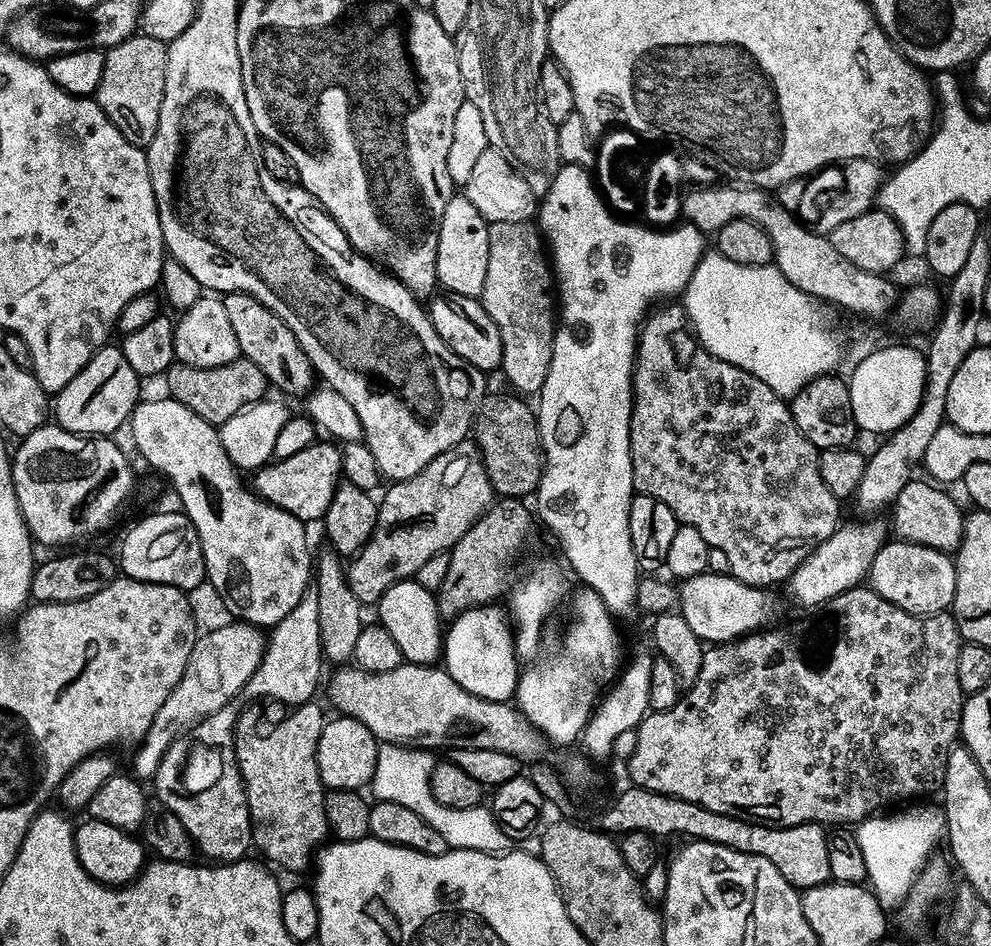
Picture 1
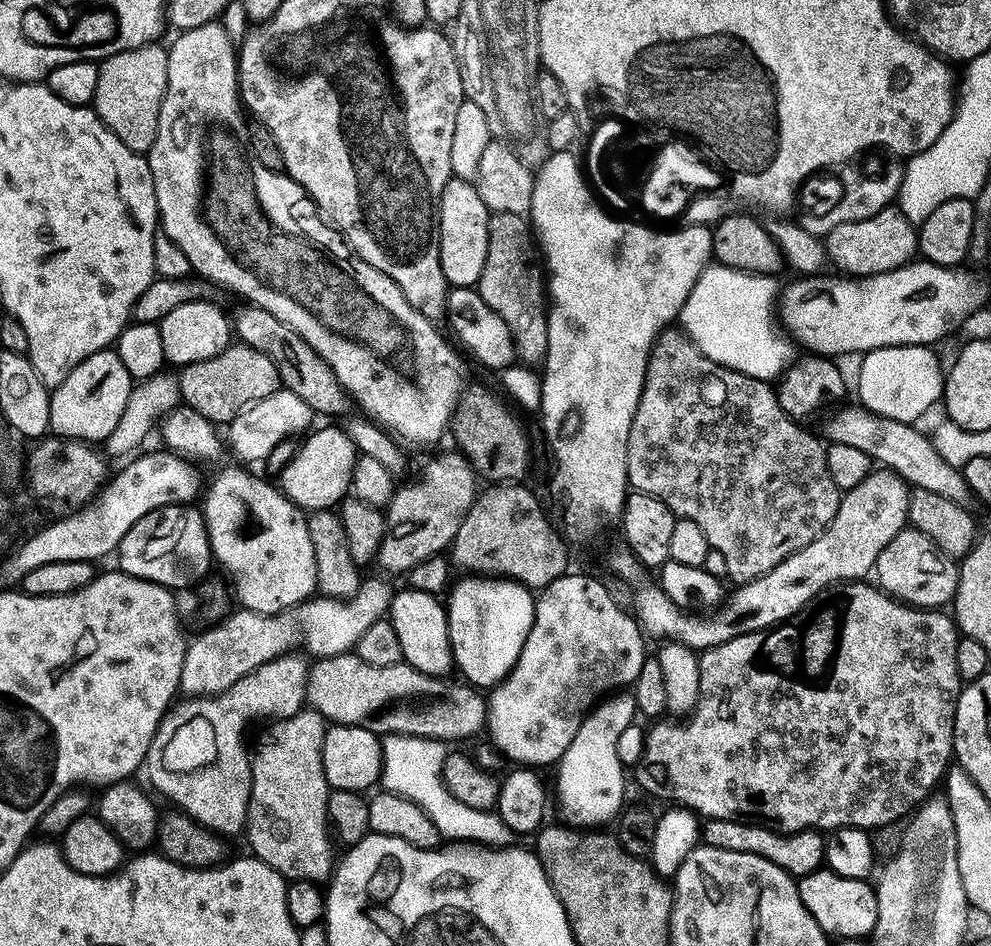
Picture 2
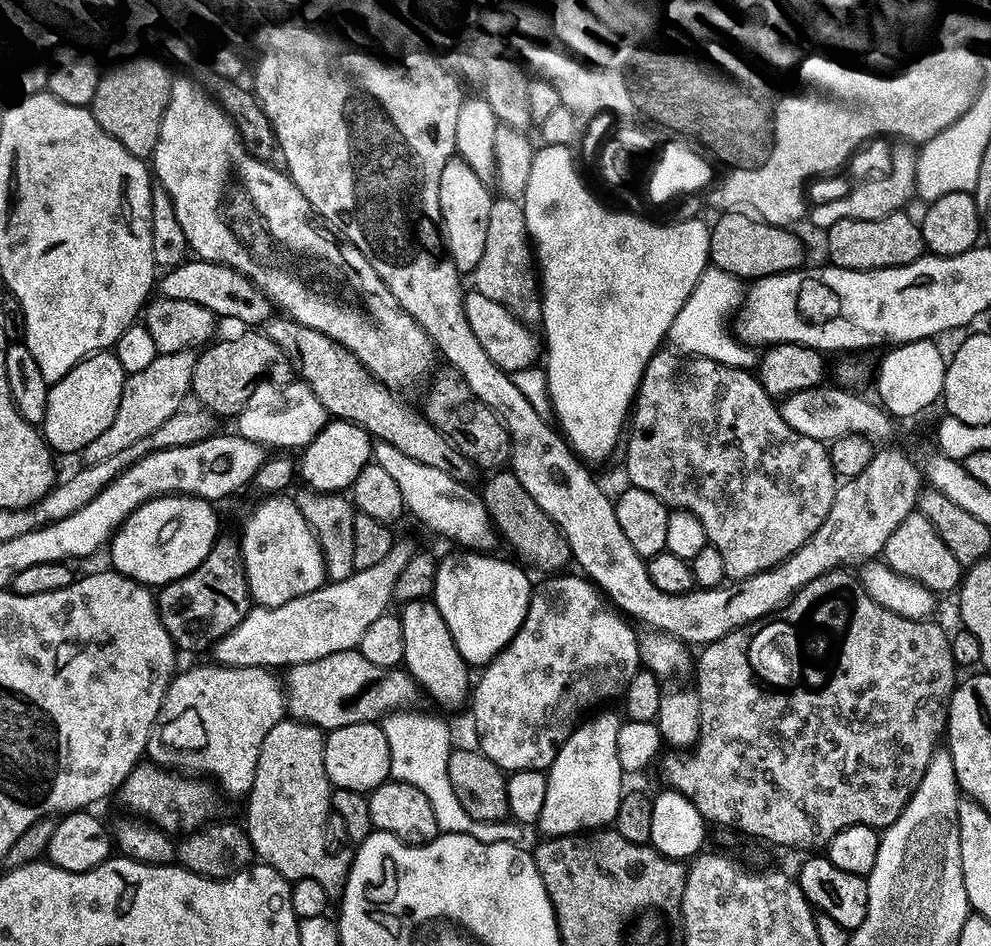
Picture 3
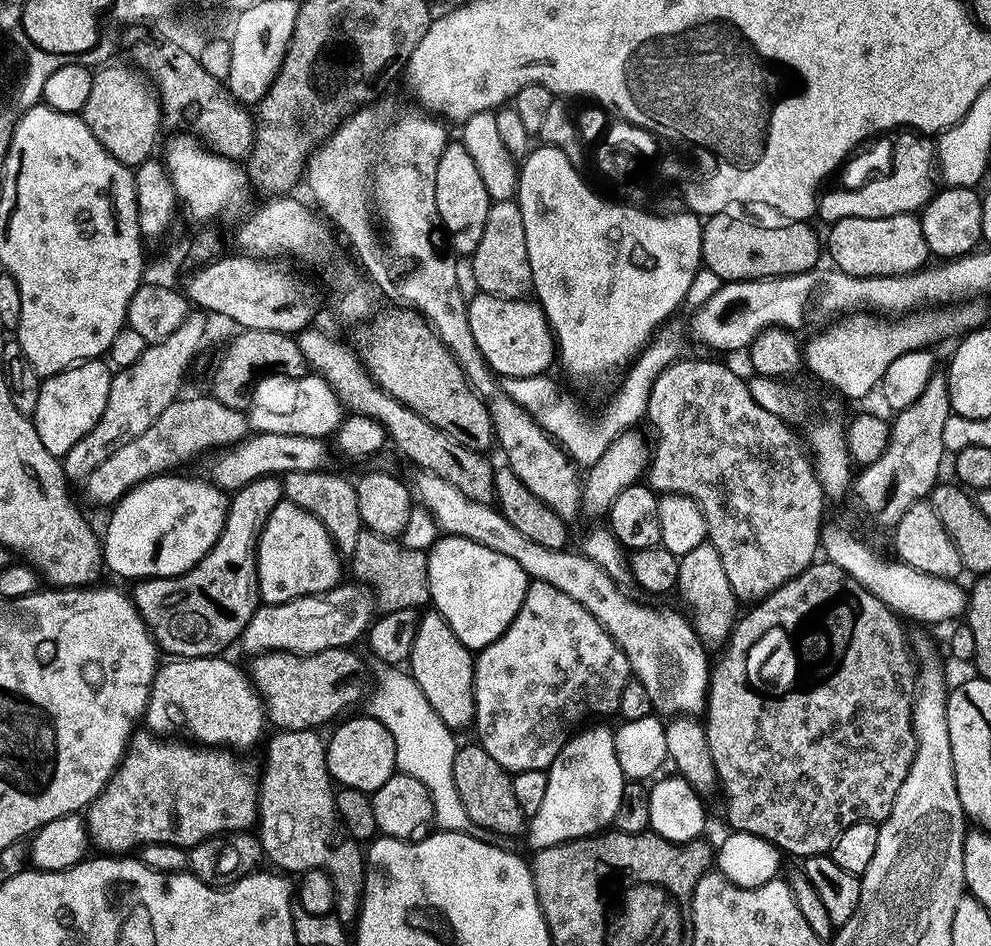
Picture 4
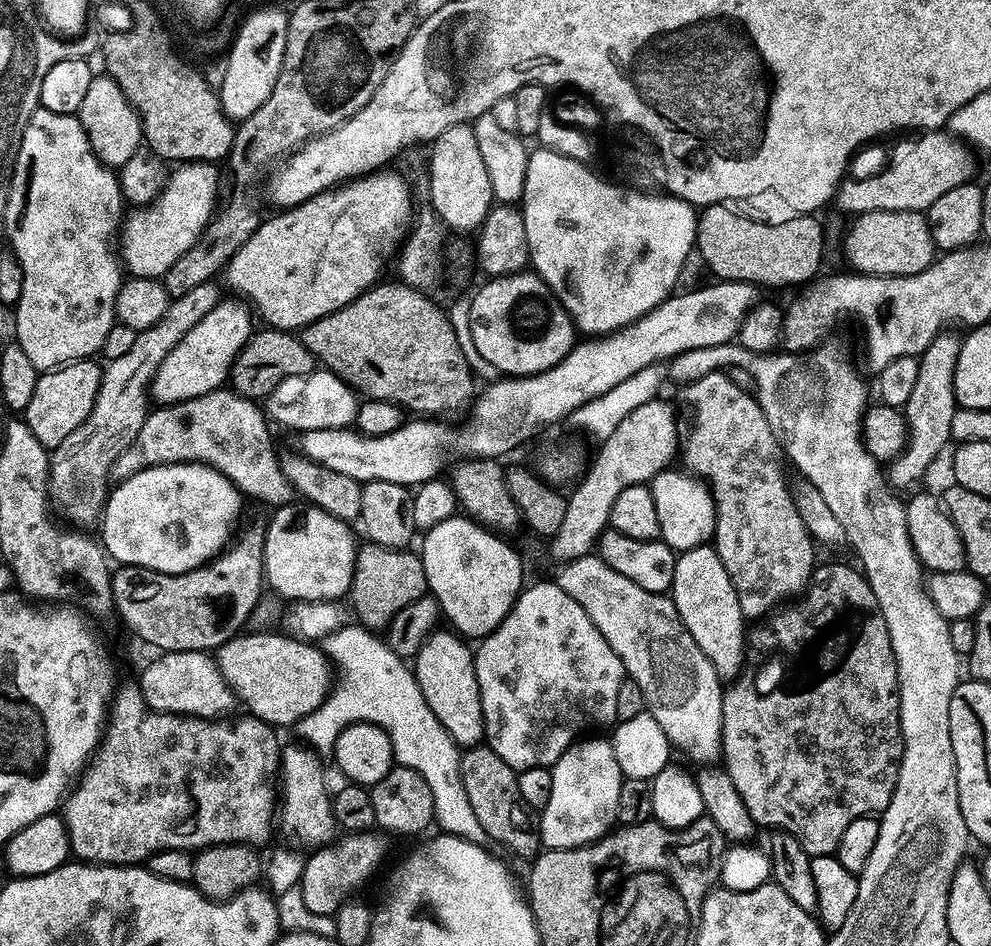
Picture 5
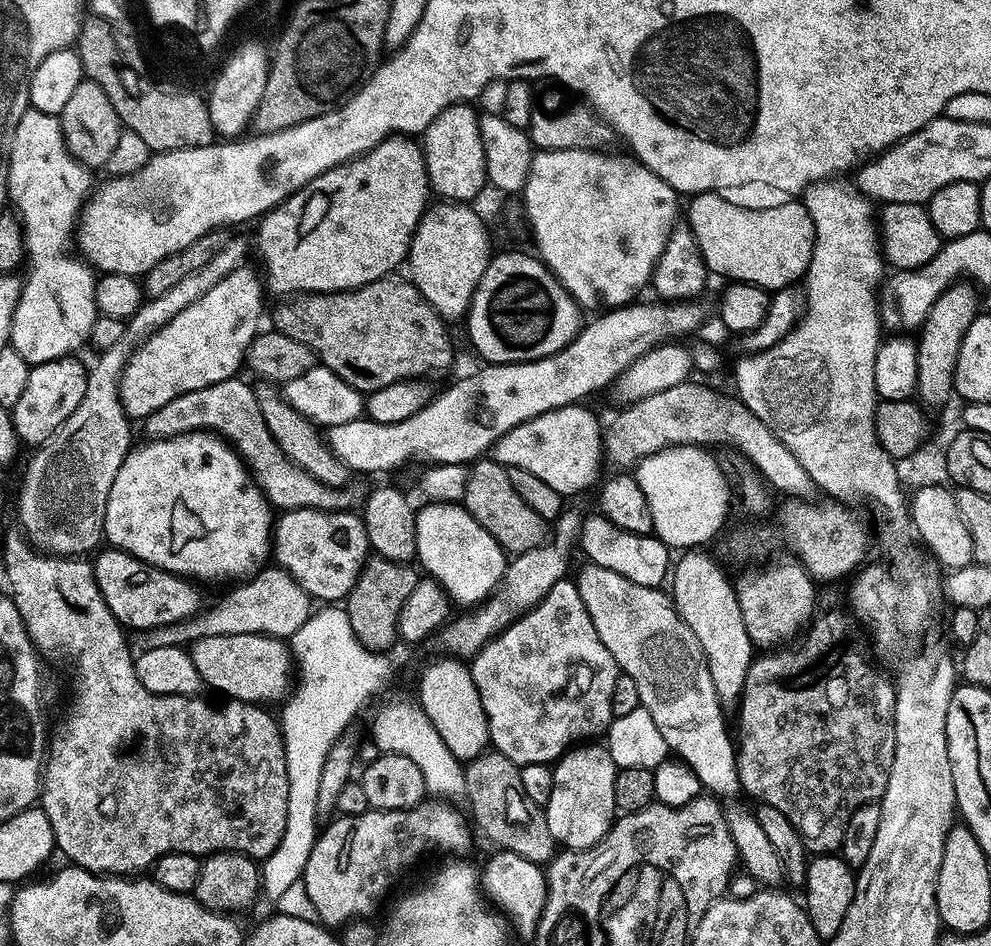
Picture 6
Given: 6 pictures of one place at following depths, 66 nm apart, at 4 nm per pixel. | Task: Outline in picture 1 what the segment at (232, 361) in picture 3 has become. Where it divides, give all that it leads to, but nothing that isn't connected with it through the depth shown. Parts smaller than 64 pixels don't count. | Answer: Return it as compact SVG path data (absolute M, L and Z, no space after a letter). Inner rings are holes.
M238 358L224 367L212 368L192 368L188 364L174 362L164 373L164 379L167 395L171 399L182 403L217 428L244 407L263 399L267 393L265 390L268 390L268 381L262 370L243 358Z

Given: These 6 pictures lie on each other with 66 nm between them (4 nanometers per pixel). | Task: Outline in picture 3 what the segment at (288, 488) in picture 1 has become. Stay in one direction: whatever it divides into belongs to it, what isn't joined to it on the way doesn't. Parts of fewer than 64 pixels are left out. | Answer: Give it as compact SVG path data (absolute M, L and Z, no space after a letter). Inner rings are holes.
M329 419L324 429L308 443L298 460L298 476L316 492L343 493L351 489L359 472L373 459L374 444L368 431L349 420Z

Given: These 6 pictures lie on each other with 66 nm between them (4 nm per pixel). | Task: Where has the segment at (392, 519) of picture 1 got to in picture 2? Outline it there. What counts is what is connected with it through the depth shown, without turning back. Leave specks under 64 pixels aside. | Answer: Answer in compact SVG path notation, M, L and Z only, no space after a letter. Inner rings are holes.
M451 451L430 461L417 480L404 485L401 483L395 489L392 500L386 505L386 527L374 561L375 567L380 567L384 572L407 574L414 566L426 562L430 557L441 555L451 545L453 538L458 534L458 526L464 521L464 515L470 511L478 495L478 477L472 463L464 457L463 452Z

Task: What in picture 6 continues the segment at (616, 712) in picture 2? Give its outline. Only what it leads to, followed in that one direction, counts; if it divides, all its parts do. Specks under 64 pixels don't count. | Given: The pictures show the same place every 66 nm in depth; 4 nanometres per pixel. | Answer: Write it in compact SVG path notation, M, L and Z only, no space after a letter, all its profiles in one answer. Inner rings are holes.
M576 747L555 761L552 768L554 794L550 794L550 802L544 808L550 834L556 839L557 845L568 850L591 848L598 844L612 827L612 821L618 812L614 802L614 782L618 769L610 758L607 747Z

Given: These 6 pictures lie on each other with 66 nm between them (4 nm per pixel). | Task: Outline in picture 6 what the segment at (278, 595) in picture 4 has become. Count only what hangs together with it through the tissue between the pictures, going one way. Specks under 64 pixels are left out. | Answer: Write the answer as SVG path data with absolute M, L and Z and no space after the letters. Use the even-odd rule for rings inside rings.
M298 508L285 511L274 524L274 560L288 572L308 595L320 602L340 602L348 595L370 556L370 547L364 521L355 511L320 511L316 508Z

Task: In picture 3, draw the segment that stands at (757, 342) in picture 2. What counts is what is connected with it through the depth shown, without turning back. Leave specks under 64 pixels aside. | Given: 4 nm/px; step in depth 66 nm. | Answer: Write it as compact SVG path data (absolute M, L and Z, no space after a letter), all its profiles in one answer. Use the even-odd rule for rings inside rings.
M709 266L698 278L682 310L678 310L667 334L667 343L669 345L672 343L680 352L691 352L690 356L694 358L713 360L716 364L727 364L729 368L751 369L754 364L753 349L737 339L735 335L732 337L728 333L727 326L724 325L728 315L732 311L733 315L741 307L742 288L740 292L740 287L742 284L737 277L721 268Z

